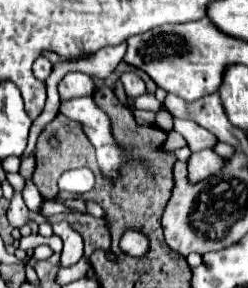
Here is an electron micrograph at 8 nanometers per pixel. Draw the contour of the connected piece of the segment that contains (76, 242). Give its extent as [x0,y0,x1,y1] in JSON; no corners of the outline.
[50,221,82,267]

